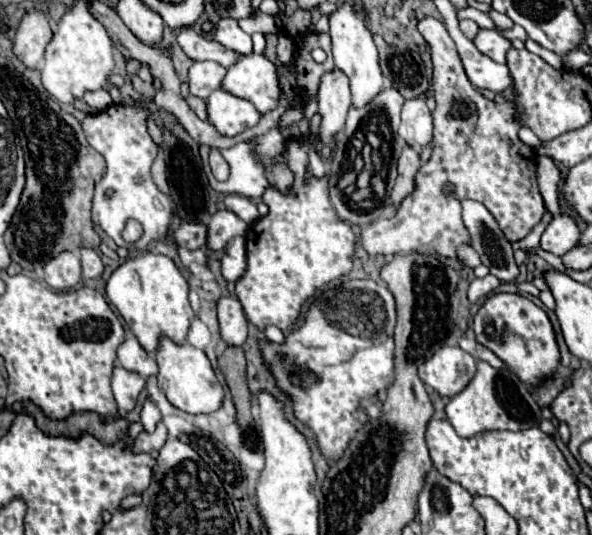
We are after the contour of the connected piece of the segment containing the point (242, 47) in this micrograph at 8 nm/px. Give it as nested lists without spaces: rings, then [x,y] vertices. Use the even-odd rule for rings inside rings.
[[[219,20],[219,24],[215,24],[215,40],[219,44],[223,44],[229,50],[241,52],[241,54],[251,54],[253,52],[253,44],[251,44],[251,34],[243,32],[237,24],[237,20]]]

